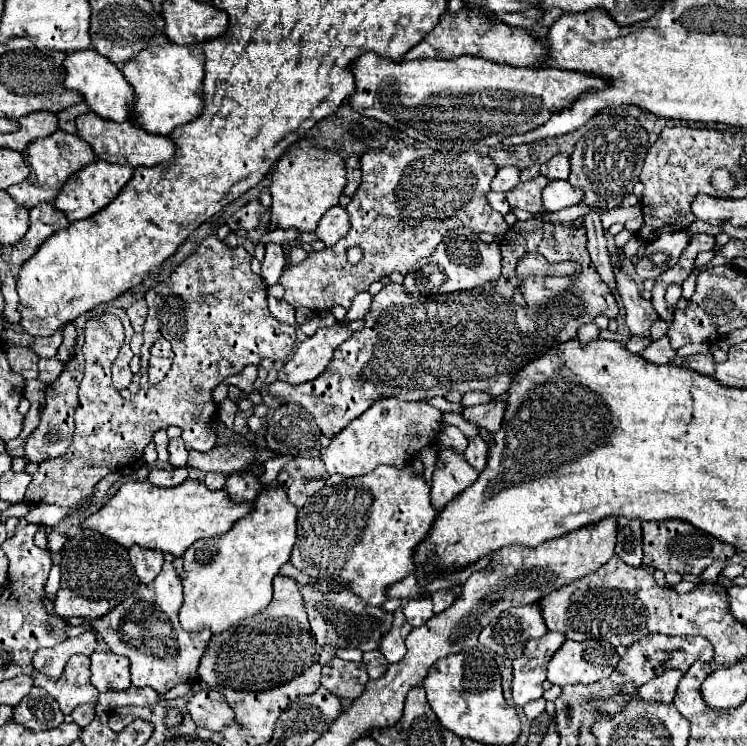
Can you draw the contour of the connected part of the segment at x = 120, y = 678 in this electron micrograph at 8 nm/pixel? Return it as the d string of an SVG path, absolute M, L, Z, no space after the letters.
M98 650L92 656L92 684L98 692L130 688L130 662L110 650Z

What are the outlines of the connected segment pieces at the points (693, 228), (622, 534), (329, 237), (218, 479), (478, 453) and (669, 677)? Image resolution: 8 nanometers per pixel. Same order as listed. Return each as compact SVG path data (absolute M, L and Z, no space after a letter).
M696 220L696 222L692 223L685 232L688 235L693 235L696 233L707 233L714 236L721 234L723 231L719 226L712 226L708 223L702 222L701 220Z
M618 518L616 554L632 568L642 566L642 522L638 518Z
M334 206L332 210L328 210L328 214L324 214L324 218L320 220L316 234L318 238L326 244L326 246L334 246L340 238L346 236L346 232L350 230L350 216L346 212L346 208L342 206Z
M206 472L206 478L204 478L206 488L210 488L210 490L220 490L220 486L224 486L224 482L226 482L226 476L224 476L224 474Z
M480 436L468 438L468 448L464 450L464 458L468 464L472 464L476 470L482 470L486 466L486 454L488 454L488 442L484 442Z
M668 670L656 676L640 688L640 698L650 702L672 702L676 696L676 686L680 678L682 678L680 670Z

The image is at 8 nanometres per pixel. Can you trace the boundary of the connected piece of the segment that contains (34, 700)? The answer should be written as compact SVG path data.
M32 688L14 708L14 722L28 730L50 730L60 726L62 720L64 714L60 712L58 702L42 688Z

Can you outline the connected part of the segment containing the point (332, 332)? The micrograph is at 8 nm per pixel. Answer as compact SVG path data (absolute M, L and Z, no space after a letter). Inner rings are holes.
M340 322L336 326L316 330L316 334L304 340L296 348L294 356L282 366L282 370L278 372L278 380L288 382L292 386L314 380L330 364L334 350L350 336L352 330L348 328L348 324L340 324Z

